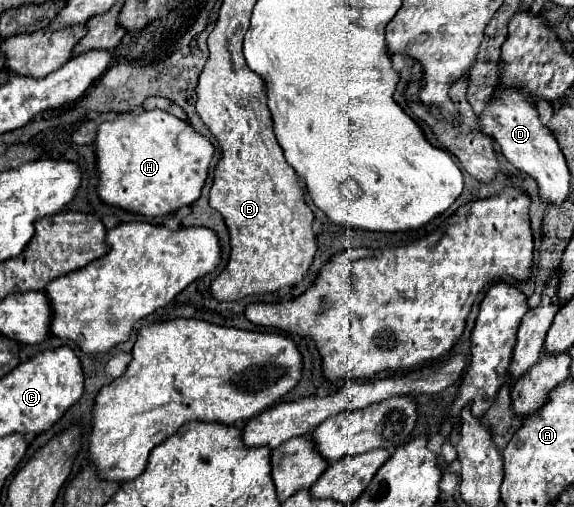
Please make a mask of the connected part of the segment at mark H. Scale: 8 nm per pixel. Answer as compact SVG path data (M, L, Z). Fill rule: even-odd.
M149 110L135 116L119 114L117 120L103 122L95 138L95 152L103 202L143 216L165 216L201 196L215 148L189 122L165 110Z

